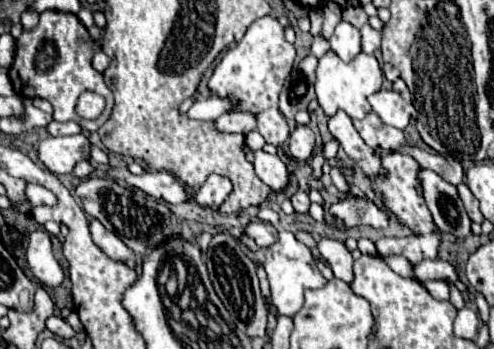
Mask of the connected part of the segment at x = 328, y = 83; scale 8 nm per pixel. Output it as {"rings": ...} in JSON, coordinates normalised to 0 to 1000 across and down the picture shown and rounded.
{"rings":[[[672,143],[660,149],[644,172],[640,223],[644,223],[640,229],[640,269],[644,269],[644,292],[648,292],[652,315],[664,332],[676,327],[676,315],[696,315],[713,344],[729,344],[749,321],[745,275],[765,264],[769,241],[773,241],[773,212],[769,212],[765,172],[753,155],[737,155],[737,149],[729,149],[709,178],[692,178]]]}

